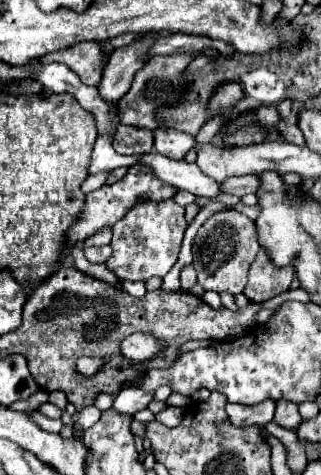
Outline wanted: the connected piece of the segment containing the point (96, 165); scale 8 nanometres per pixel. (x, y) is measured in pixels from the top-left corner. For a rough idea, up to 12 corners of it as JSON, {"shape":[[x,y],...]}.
{"shape":[[97,136],[89,172],[133,166],[139,156],[121,156],[111,136]]}

